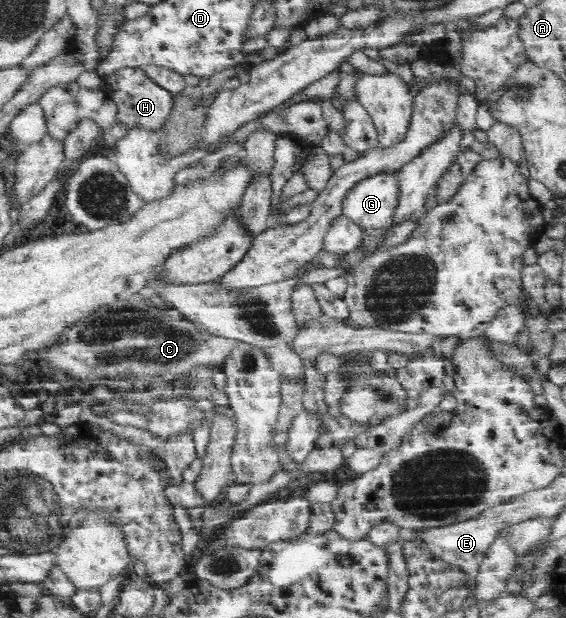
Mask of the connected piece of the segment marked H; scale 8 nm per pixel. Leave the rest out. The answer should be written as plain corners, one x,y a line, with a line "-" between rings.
141,67
117,70
115,74
107,77
106,85
107,94
118,107
118,123
122,123
129,129
144,129
151,133
162,130
174,108
174,95
150,80
141,71

